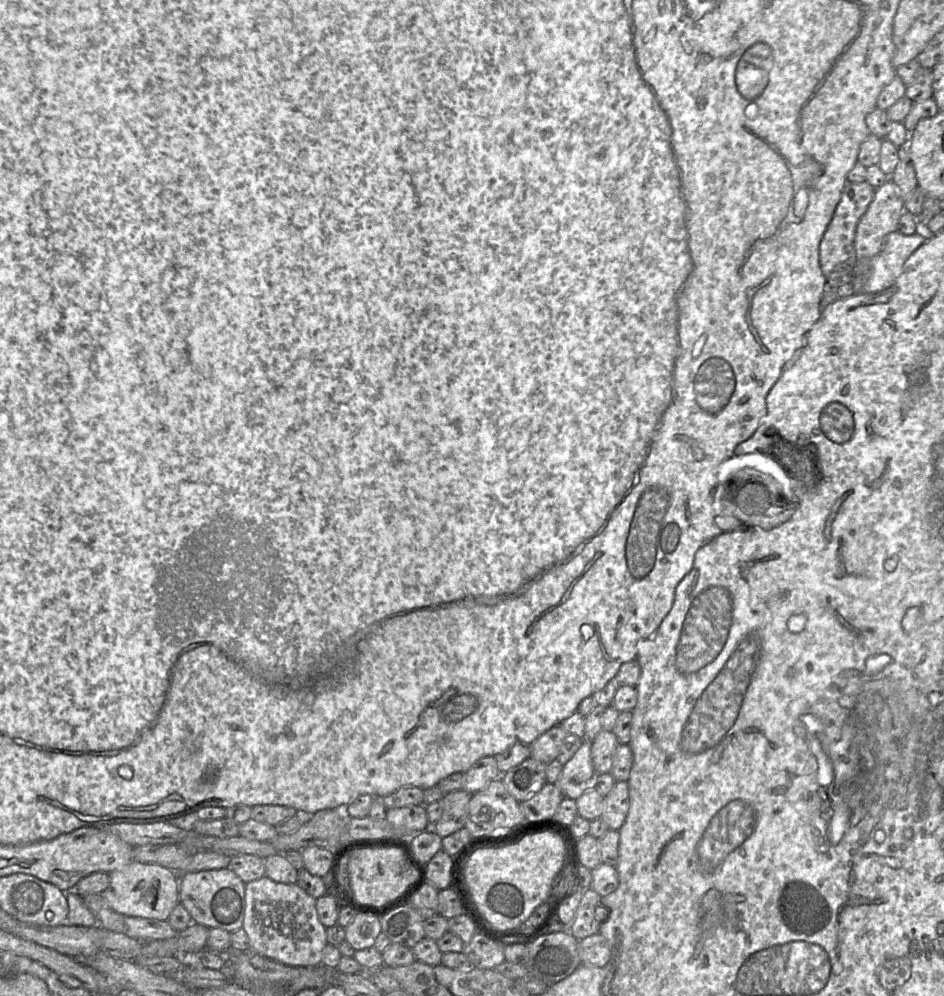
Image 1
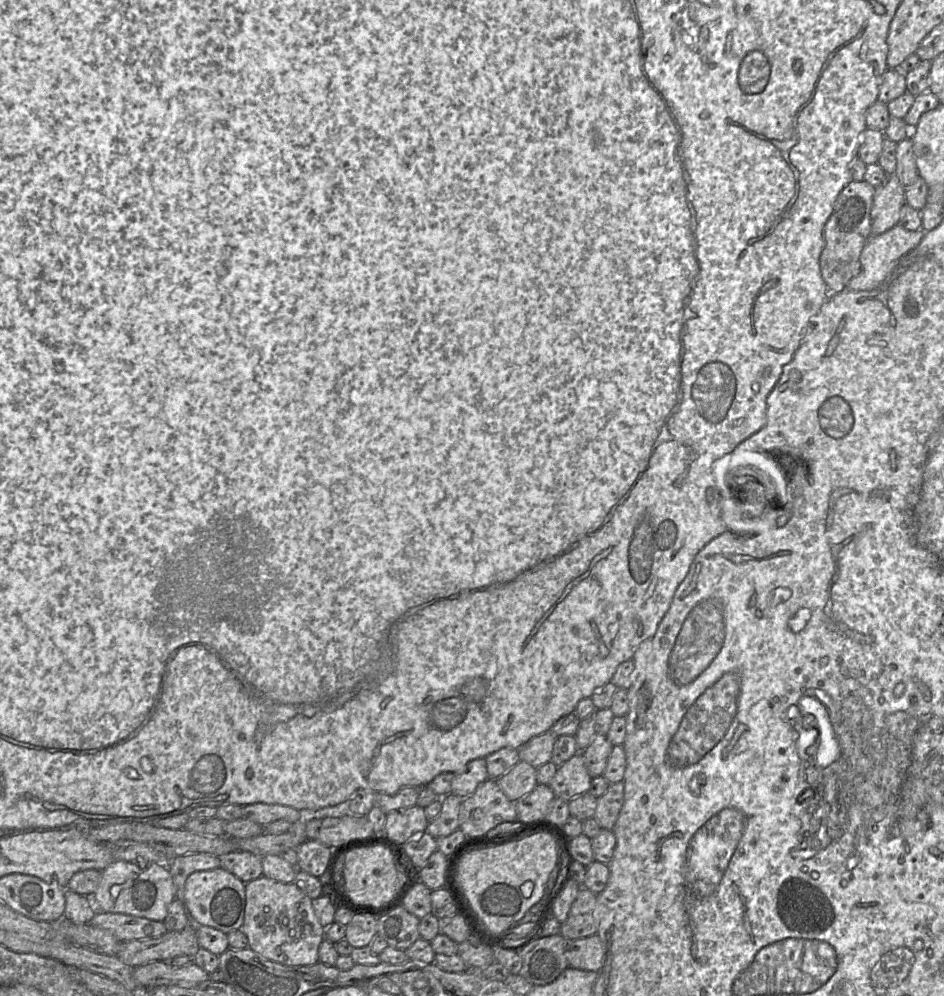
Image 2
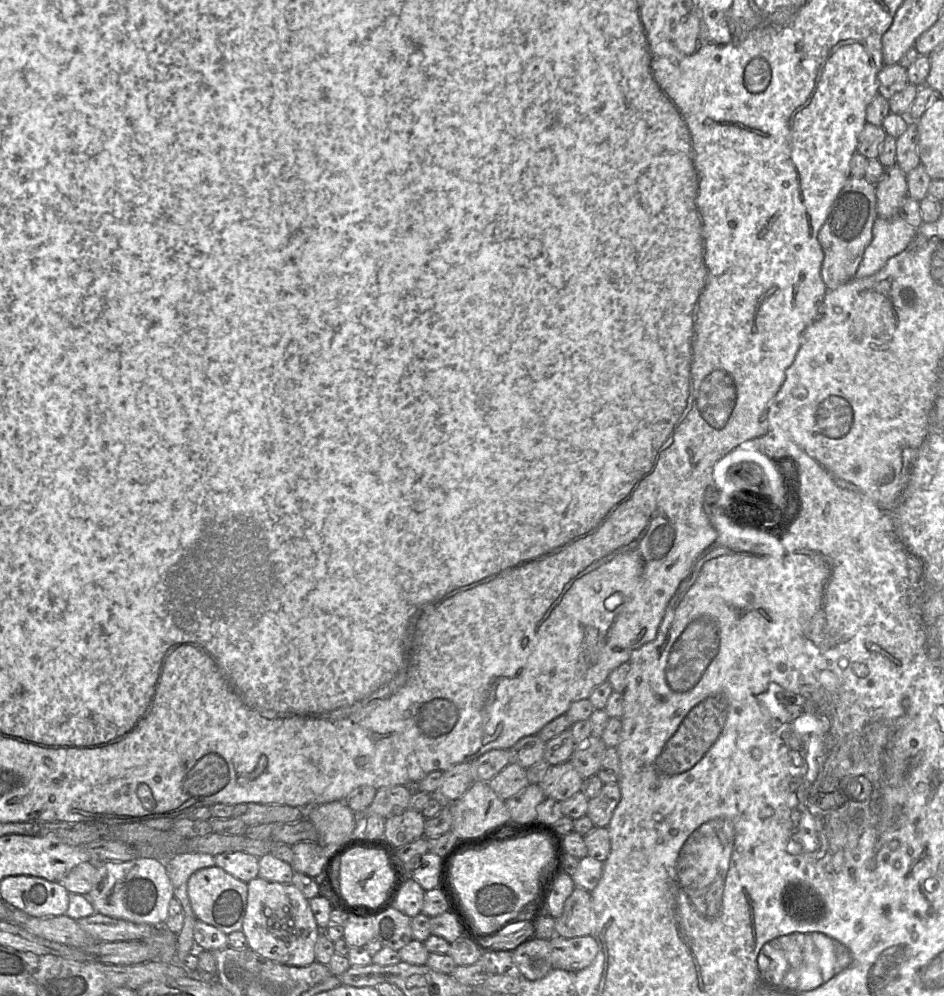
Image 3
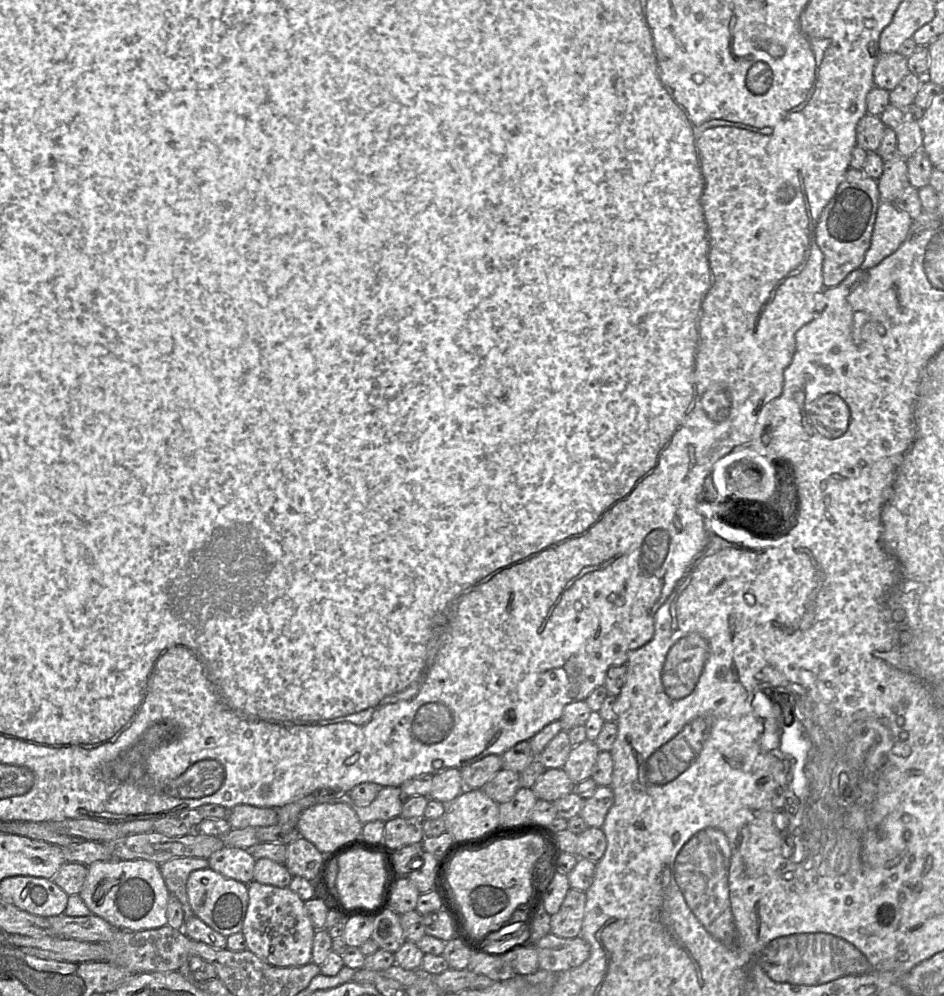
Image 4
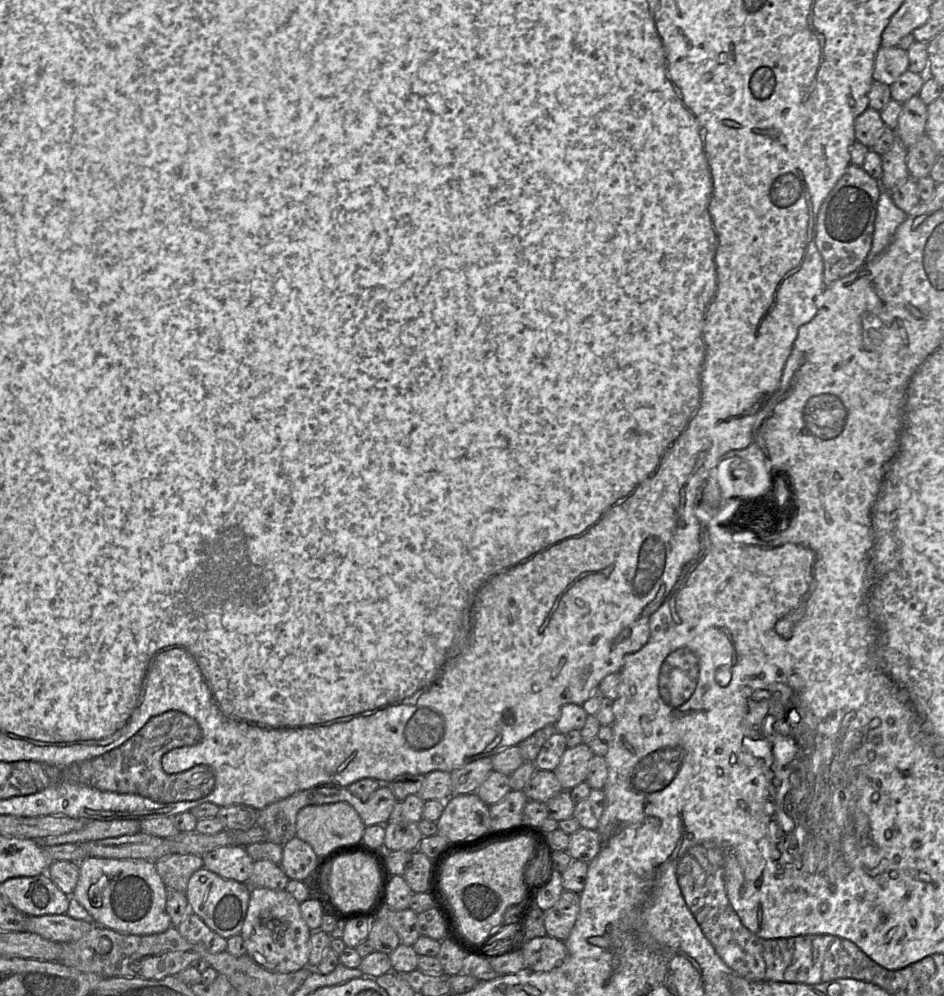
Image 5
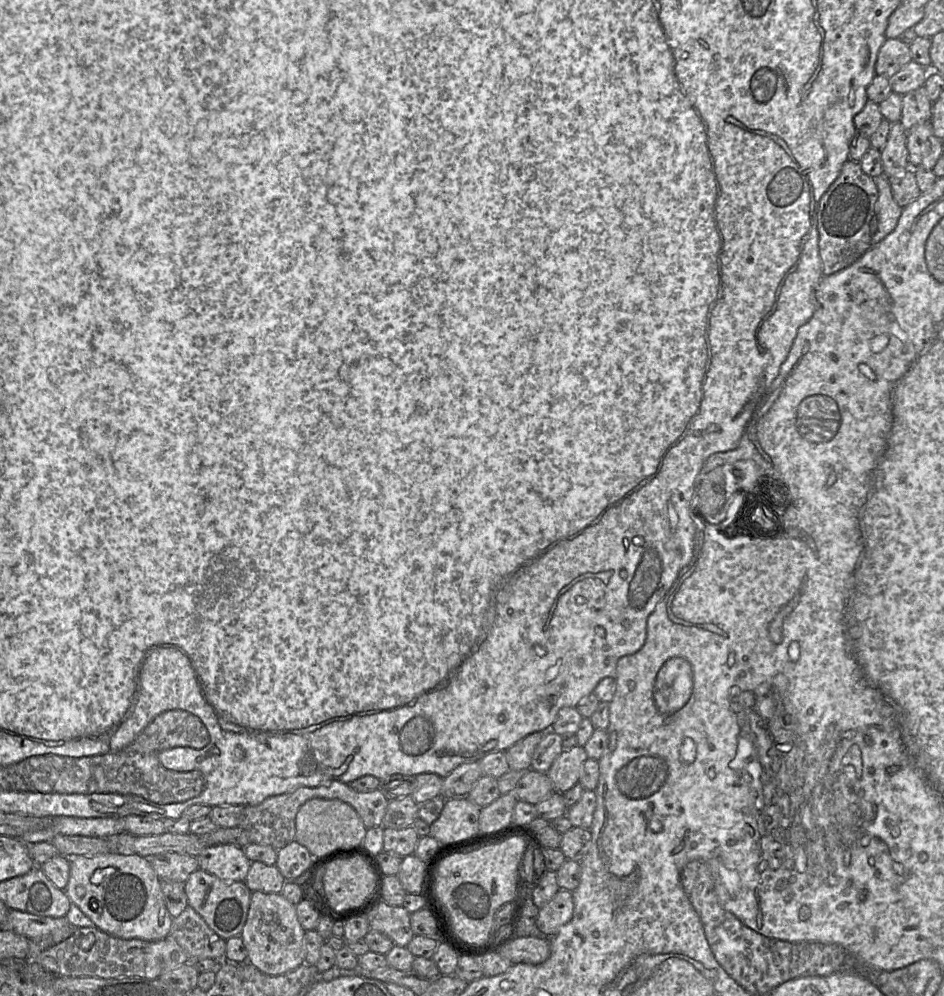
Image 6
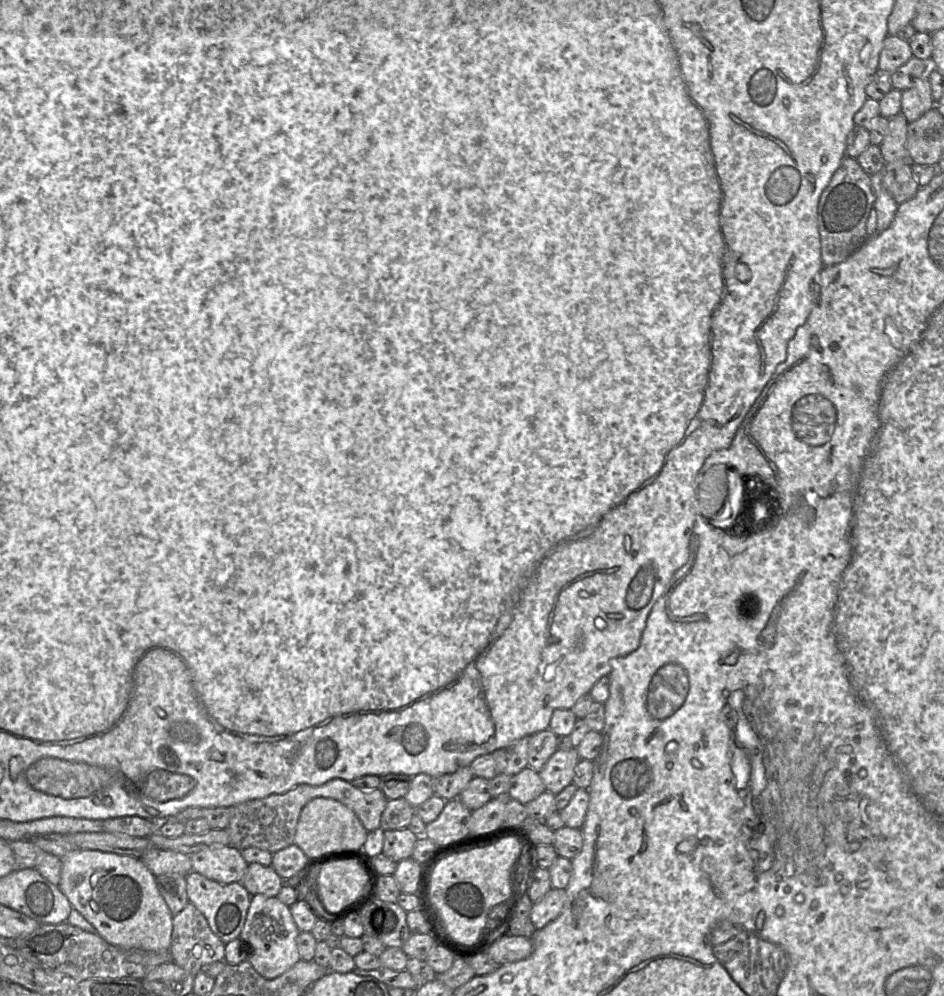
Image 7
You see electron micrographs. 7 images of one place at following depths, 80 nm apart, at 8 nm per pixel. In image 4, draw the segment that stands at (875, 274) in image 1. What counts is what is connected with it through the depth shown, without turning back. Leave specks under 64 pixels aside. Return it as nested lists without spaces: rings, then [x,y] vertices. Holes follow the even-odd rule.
[[[880,200],[867,249],[860,269],[870,269],[893,254],[905,241],[912,219],[893,203]]]

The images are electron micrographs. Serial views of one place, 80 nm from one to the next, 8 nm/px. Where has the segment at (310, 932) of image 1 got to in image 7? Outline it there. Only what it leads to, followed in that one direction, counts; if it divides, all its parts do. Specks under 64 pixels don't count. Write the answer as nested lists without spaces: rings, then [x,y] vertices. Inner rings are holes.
[[[251,895],[244,927],[239,939],[249,947],[248,962],[264,978],[275,979],[301,960],[296,939],[300,933],[290,908],[276,896]]]

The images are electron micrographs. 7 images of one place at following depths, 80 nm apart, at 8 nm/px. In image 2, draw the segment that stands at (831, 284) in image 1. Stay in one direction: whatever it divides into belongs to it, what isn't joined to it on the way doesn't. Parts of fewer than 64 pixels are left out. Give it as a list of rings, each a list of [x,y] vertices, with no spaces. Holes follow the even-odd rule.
[[[851,180],[838,195],[832,214],[824,227],[824,247],[819,258],[823,280],[831,293],[846,289],[849,281],[859,273],[860,254],[871,237],[871,207],[874,187],[867,181]]]

